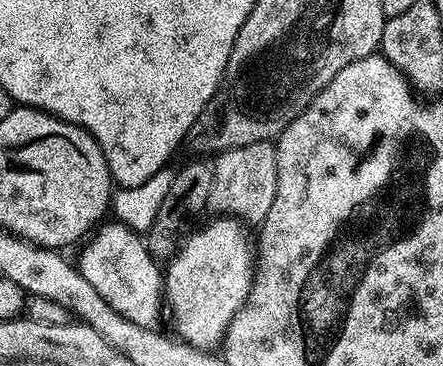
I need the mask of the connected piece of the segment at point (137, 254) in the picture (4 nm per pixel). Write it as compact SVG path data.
M122 224L107 225L100 225L94 237L86 243L88 246L84 248L83 255L77 259L79 270L85 280L89 280L89 284L101 292L103 299L117 313L125 316L125 320L158 327L159 313L163 308L165 310L164 271L157 259L147 251L147 243L138 233Z

